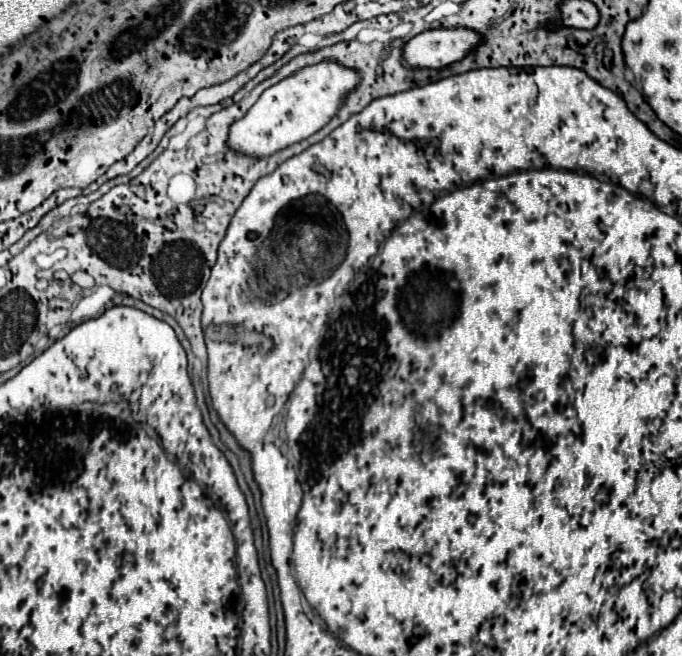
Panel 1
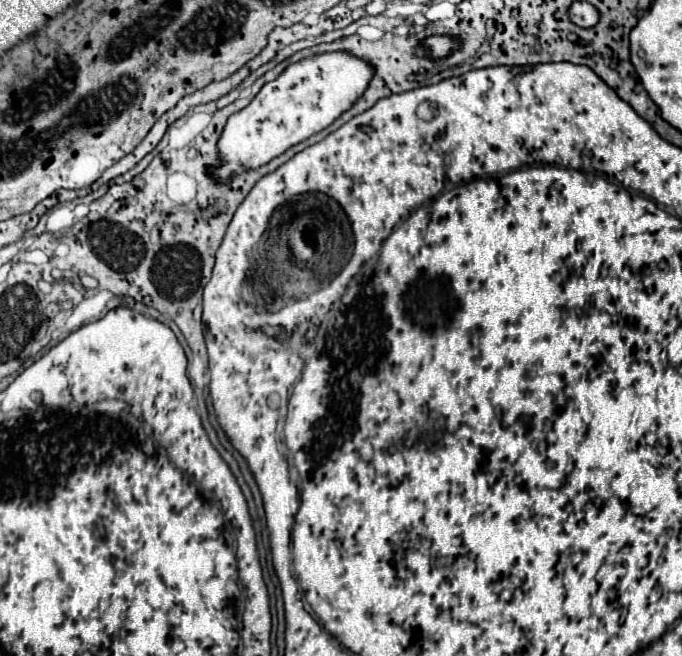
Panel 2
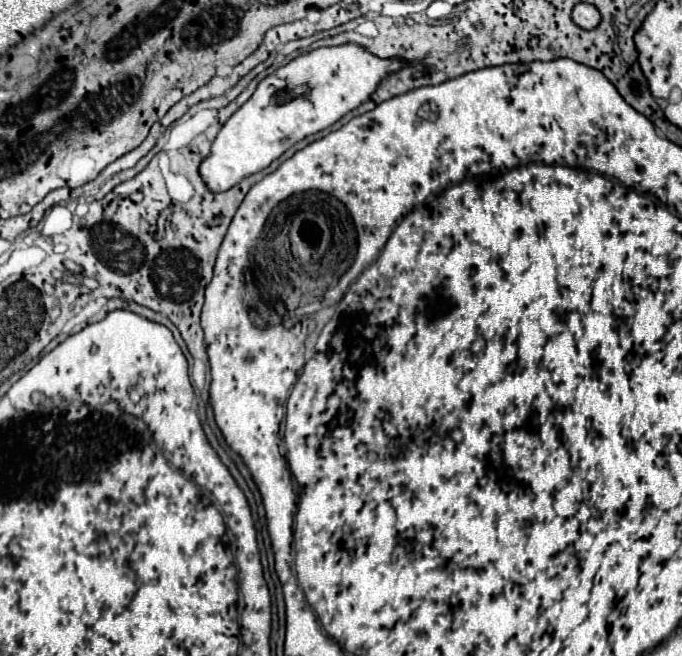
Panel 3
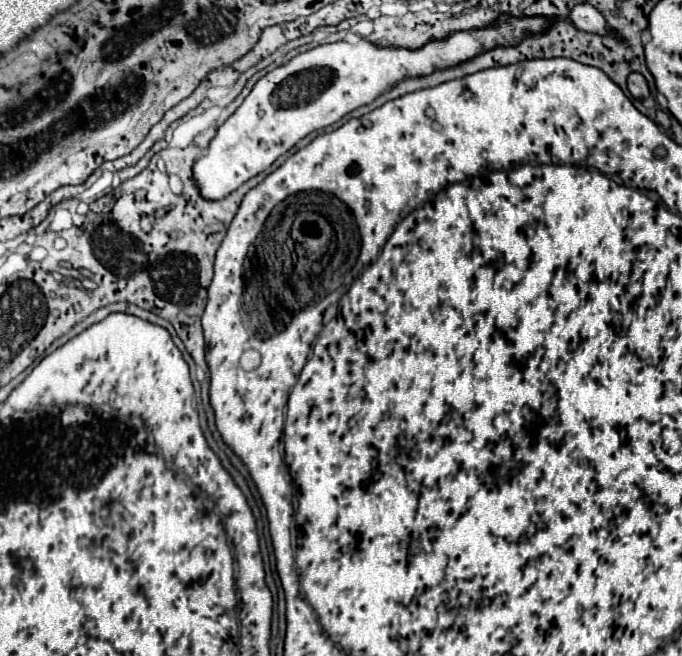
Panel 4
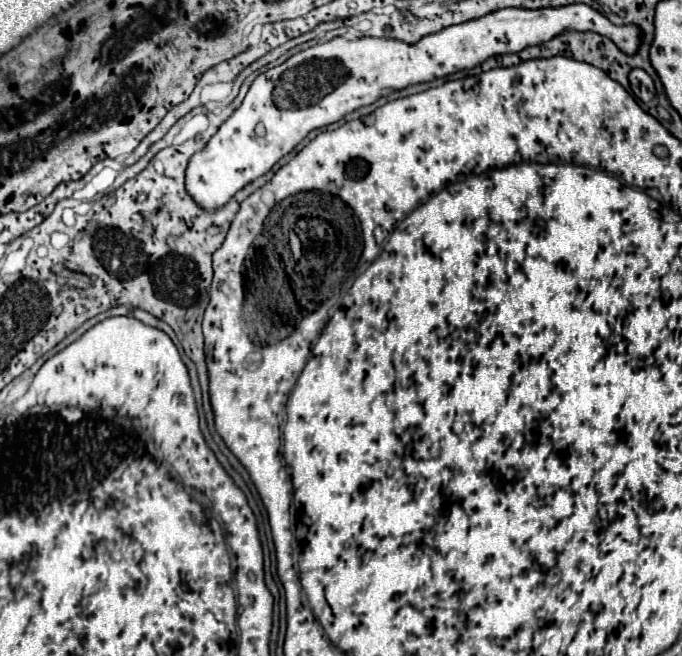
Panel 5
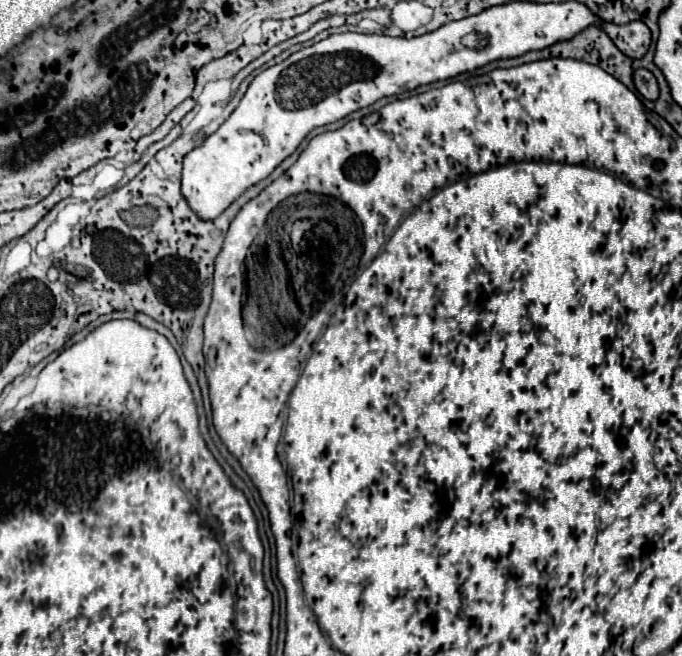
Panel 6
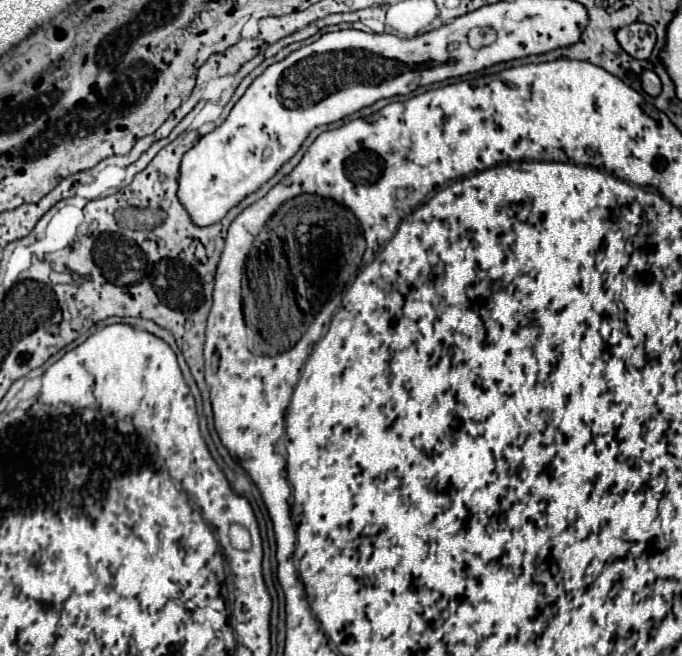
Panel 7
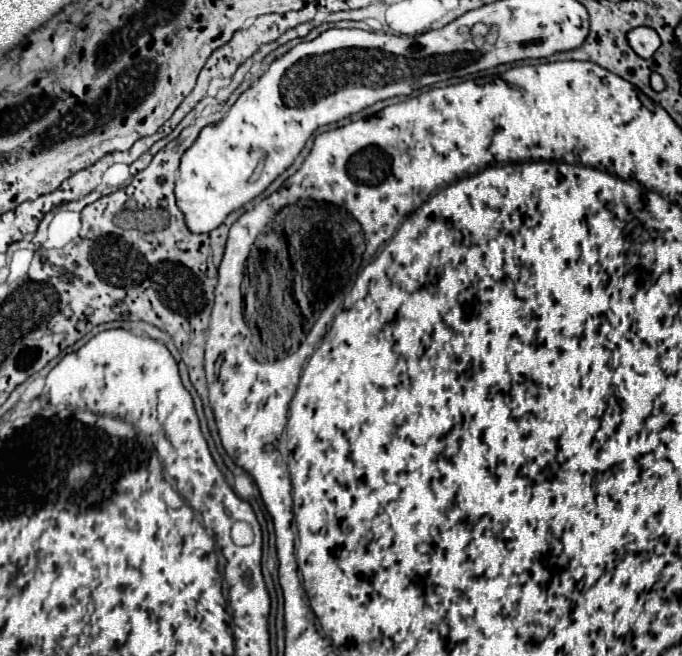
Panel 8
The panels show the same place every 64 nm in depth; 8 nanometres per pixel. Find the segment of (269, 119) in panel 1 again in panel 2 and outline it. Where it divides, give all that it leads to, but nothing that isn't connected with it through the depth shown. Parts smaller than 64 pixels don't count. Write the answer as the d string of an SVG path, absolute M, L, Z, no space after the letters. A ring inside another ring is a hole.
M328 52L290 64L274 82L264 84L244 110L230 116L218 142L222 166L212 170L214 176L228 182L232 174L244 168L258 168L290 146L324 130L352 106L356 96L362 96L370 78L372 66L348 56L348 52Z

